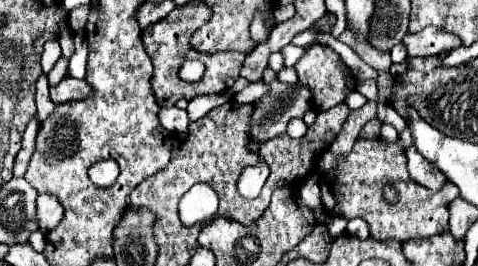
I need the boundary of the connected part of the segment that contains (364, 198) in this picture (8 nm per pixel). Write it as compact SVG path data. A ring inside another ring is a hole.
M357 139L353 151L339 161L337 171L321 177L321 199L329 213L345 219L361 217L369 223L371 237L375 240L394 239L400 242L409 239L425 239L439 235L447 229L449 203L459 195L457 185L447 181L439 191L429 191L407 177L401 181L397 175L407 175L405 151L401 145L389 145L383 139L363 141ZM391 187L397 193L397 201L389 203L383 189Z

